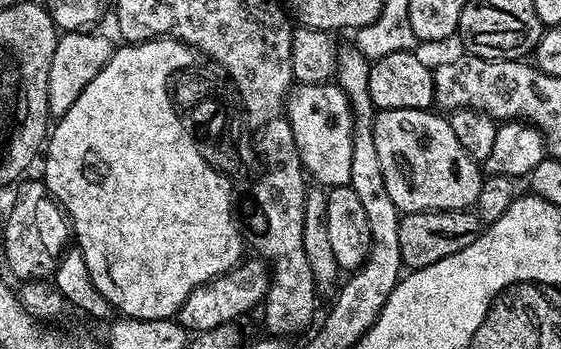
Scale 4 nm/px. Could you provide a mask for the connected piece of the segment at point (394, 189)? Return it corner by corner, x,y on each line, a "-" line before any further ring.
381,109
374,117
376,154
380,157
380,170
384,170
384,183
398,211
407,212
460,212
477,205
480,186
484,179
479,161
473,160
460,146
449,119
434,110
388,110

